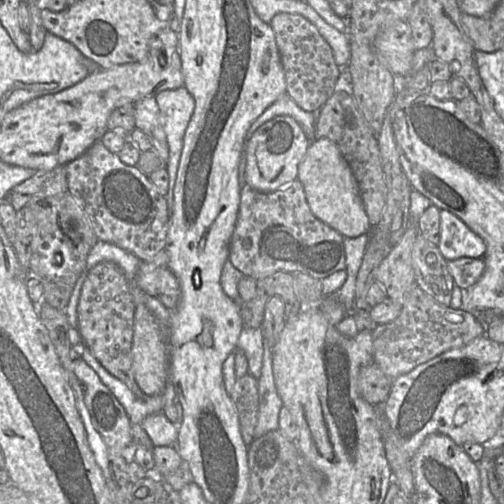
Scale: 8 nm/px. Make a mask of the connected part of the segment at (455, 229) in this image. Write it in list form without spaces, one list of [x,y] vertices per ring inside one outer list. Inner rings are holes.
[[[440,210],[440,240],[437,247],[447,261],[461,257],[484,258],[487,250],[484,240],[447,210]]]

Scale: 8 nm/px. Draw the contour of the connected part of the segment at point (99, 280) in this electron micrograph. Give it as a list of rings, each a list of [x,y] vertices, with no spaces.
[[[100,262],[86,270],[77,305],[76,331],[100,364],[122,381],[137,397],[145,397],[137,385],[132,365],[135,302],[121,268],[113,262]]]

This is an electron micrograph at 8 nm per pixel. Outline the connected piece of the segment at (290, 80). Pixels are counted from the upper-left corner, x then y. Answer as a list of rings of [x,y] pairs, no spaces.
[[[277,13],[269,25],[275,35],[276,46],[285,75],[286,94],[304,111],[317,113],[330,96],[337,91],[337,80],[342,71],[334,62],[330,46],[317,28],[299,14]]]

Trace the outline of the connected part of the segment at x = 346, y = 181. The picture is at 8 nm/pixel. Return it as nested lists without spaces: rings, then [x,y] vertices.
[[[314,139],[298,166],[297,180],[304,188],[312,214],[343,237],[369,234],[371,225],[365,212],[359,186],[349,164],[337,146],[328,139]]]

